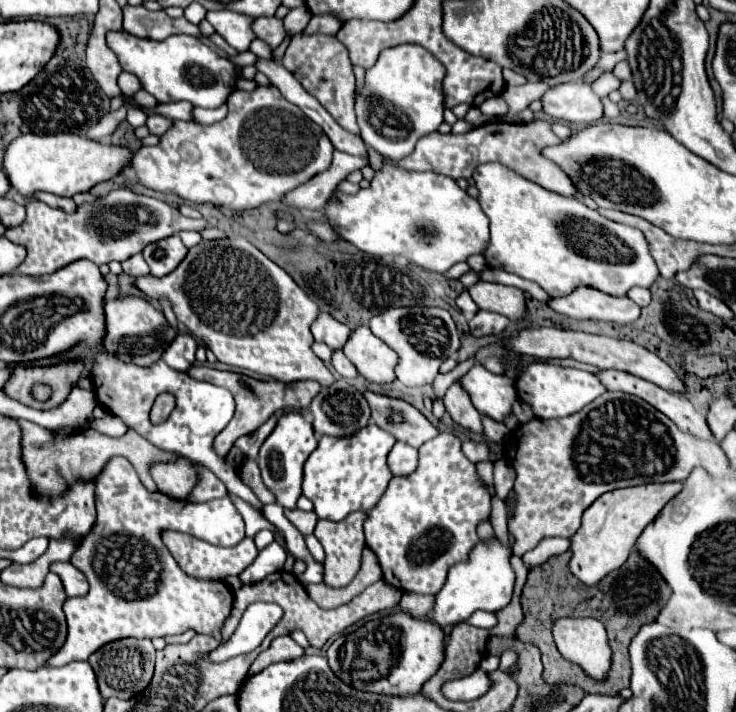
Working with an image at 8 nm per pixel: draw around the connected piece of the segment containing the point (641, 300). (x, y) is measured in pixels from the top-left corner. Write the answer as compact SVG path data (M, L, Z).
M633 287L633 289L627 293L627 297L629 297L629 299L633 299L635 303L639 303L639 307L649 305L649 301L651 301L649 291L647 291L647 289L643 289L643 287Z

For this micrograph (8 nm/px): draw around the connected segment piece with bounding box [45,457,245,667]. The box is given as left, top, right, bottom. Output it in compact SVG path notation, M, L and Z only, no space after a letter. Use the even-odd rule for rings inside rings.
M113 457L101 471L97 487L95 487L95 503L97 503L97 521L93 531L87 535L89 547L77 547L71 555L71 563L83 571L89 581L89 593L85 597L71 597L65 601L63 611L67 617L67 639L63 647L47 659L47 667L61 667L73 661L87 661L91 653L101 649L103 645L133 637L133 639L153 639L153 637L167 637L179 635L187 629L193 629L201 635L211 635L221 639L221 627L225 619L231 615L233 605L233 587L225 581L209 581L197 579L187 575L179 569L177 561L165 547L161 535L165 529L175 529L181 533L189 533L197 539L203 539L213 545L233 547L245 537L245 523L241 513L235 509L229 497L205 501L205 503L191 503L185 499L173 499L163 495L161 491L147 491L145 485L139 481L133 465L123 457Z

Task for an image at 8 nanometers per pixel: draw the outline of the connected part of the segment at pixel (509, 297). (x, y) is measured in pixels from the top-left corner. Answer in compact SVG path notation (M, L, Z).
M481 281L481 283L475 283L473 287L469 287L467 291L479 309L501 313L501 315L509 317L513 321L513 325L517 325L525 317L523 293L517 291L515 287Z

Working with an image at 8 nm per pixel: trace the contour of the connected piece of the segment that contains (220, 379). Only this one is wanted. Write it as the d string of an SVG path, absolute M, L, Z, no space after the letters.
M193 365L187 373L193 379L199 379L199 381L207 381L207 383L213 383L213 385L227 385L227 389L235 397L235 403L237 403L235 415L229 421L229 425L215 439L215 451L221 457L229 453L235 439L255 431L275 411L279 411L279 409L305 409L305 407L309 407L311 399L321 391L321 385L317 381L297 381L297 383L281 383L281 381L273 381L273 379L257 381L257 379L245 377L245 375L237 375L237 373L229 373L229 371L217 371L217 369L209 369L209 367L201 367L201 365Z

